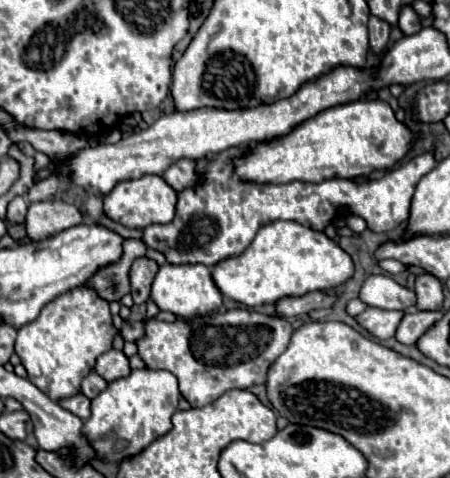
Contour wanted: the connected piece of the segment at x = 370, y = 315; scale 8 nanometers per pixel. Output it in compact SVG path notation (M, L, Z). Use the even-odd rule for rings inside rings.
M367 308L363 314L357 316L357 322L377 336L379 340L387 340L395 334L399 322L403 318L403 312L399 310L381 310L381 308Z

